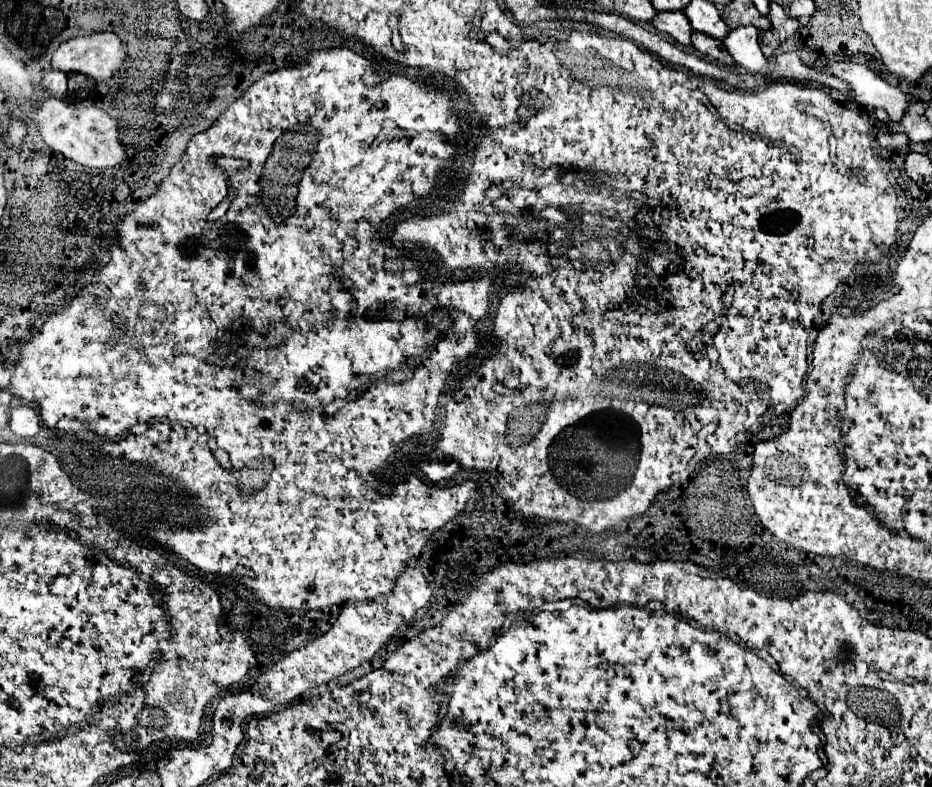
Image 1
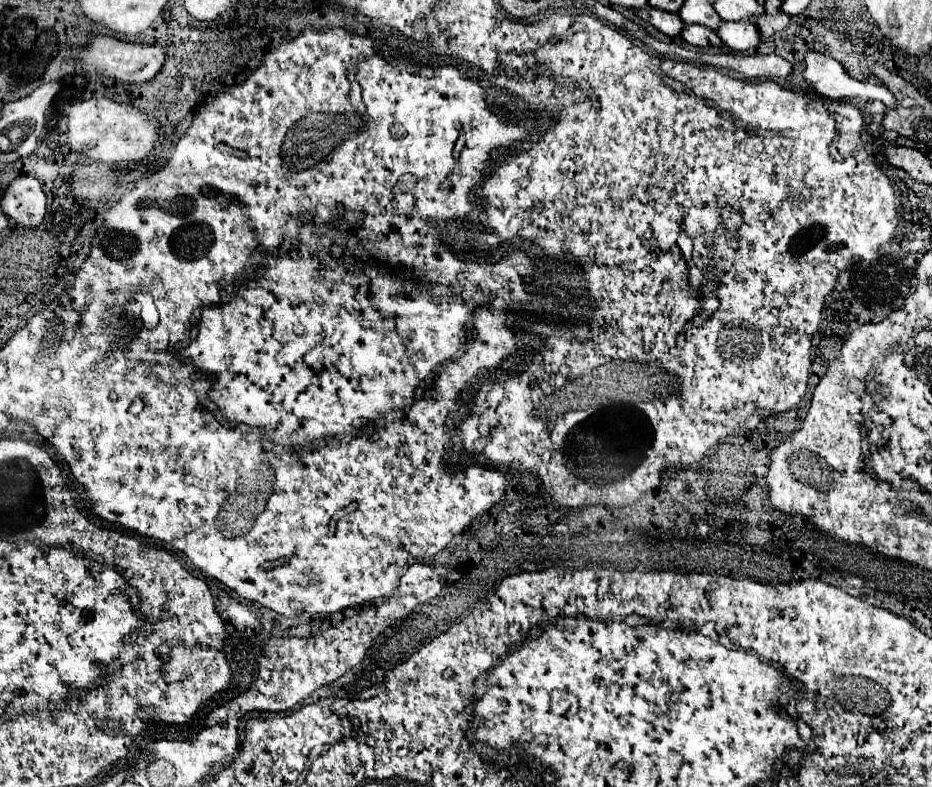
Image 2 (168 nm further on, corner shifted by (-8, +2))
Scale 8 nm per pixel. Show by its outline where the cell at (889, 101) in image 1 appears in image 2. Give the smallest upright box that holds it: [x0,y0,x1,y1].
[803,52,895,108]

